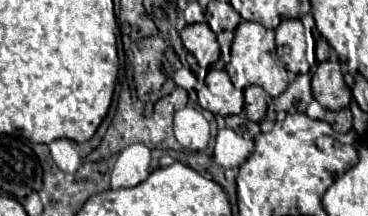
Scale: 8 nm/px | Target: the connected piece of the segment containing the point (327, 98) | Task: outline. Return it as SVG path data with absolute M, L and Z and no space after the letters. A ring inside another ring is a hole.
M320 62L312 76L312 94L326 110L342 110L350 104L352 92L344 82L338 62Z

